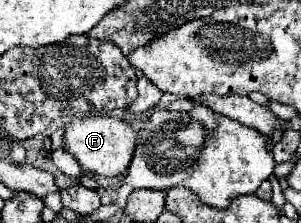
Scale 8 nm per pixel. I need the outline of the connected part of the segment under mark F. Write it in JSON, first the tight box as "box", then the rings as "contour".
{"box":[64,117,136,177],"contour":[[[84,117],[74,119],[66,125],[64,131],[64,151],[70,153],[82,167],[84,173],[104,175],[104,177],[118,177],[126,171],[130,157],[136,147],[136,135],[128,123],[118,117]]]}

